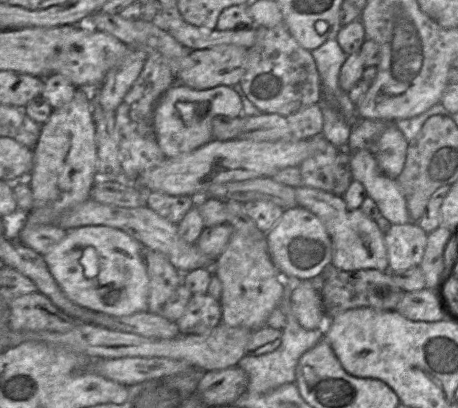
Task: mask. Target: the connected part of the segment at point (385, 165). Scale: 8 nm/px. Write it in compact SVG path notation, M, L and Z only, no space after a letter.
M390 125L377 141L375 158L382 172L388 177L397 179L402 172L408 144L396 125Z

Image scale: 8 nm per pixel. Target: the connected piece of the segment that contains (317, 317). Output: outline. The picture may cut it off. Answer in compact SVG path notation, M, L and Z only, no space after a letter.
M310 279L301 280L293 289L291 306L299 324L305 329L320 327L324 336L330 319L324 311L321 294L313 287Z

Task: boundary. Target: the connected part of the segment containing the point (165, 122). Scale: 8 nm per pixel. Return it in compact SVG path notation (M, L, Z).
M174 83L160 98L154 111L154 128L158 144L165 157L191 152L213 139L212 119L223 115L241 117L243 104L232 86L216 86L198 90Z

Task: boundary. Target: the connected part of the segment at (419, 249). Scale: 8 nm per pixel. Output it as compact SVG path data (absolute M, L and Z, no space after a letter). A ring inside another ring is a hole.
M417 222L393 224L384 235L389 272L404 272L419 266L427 244L428 234Z

